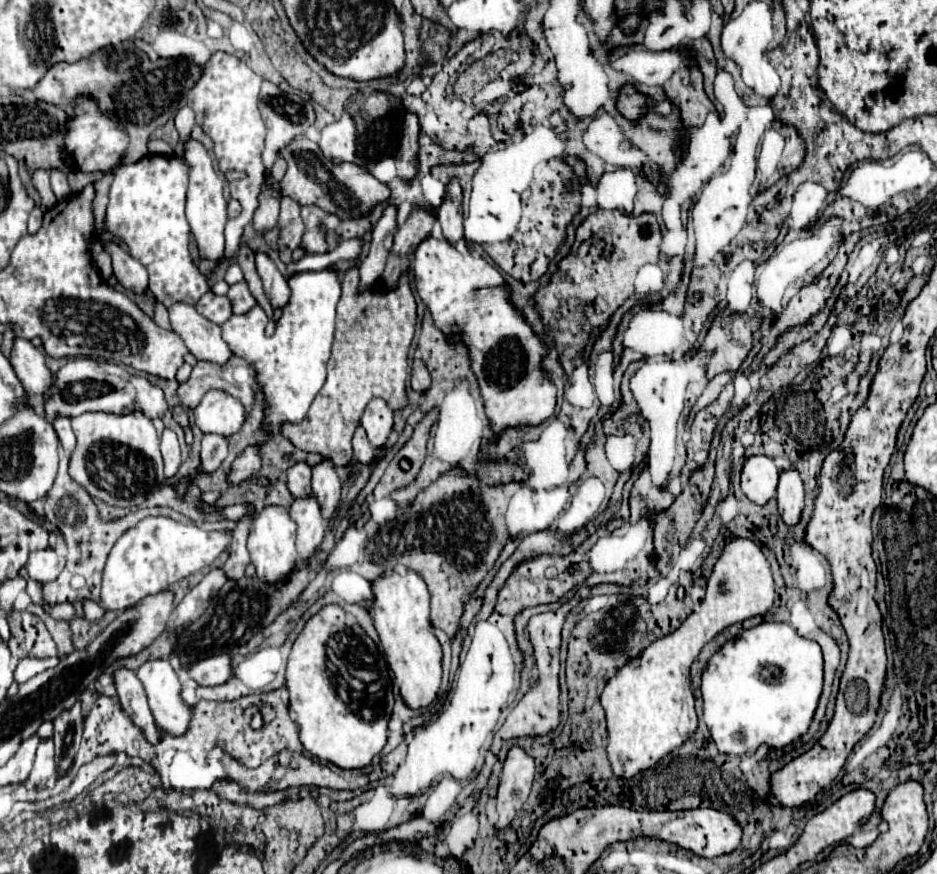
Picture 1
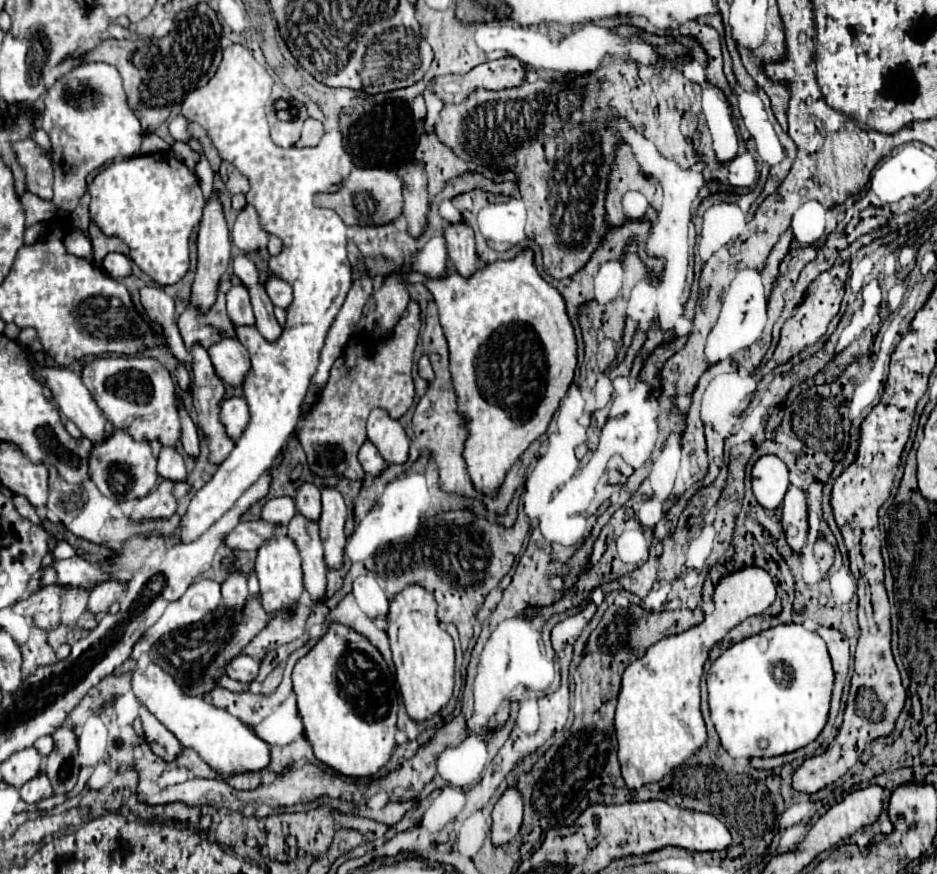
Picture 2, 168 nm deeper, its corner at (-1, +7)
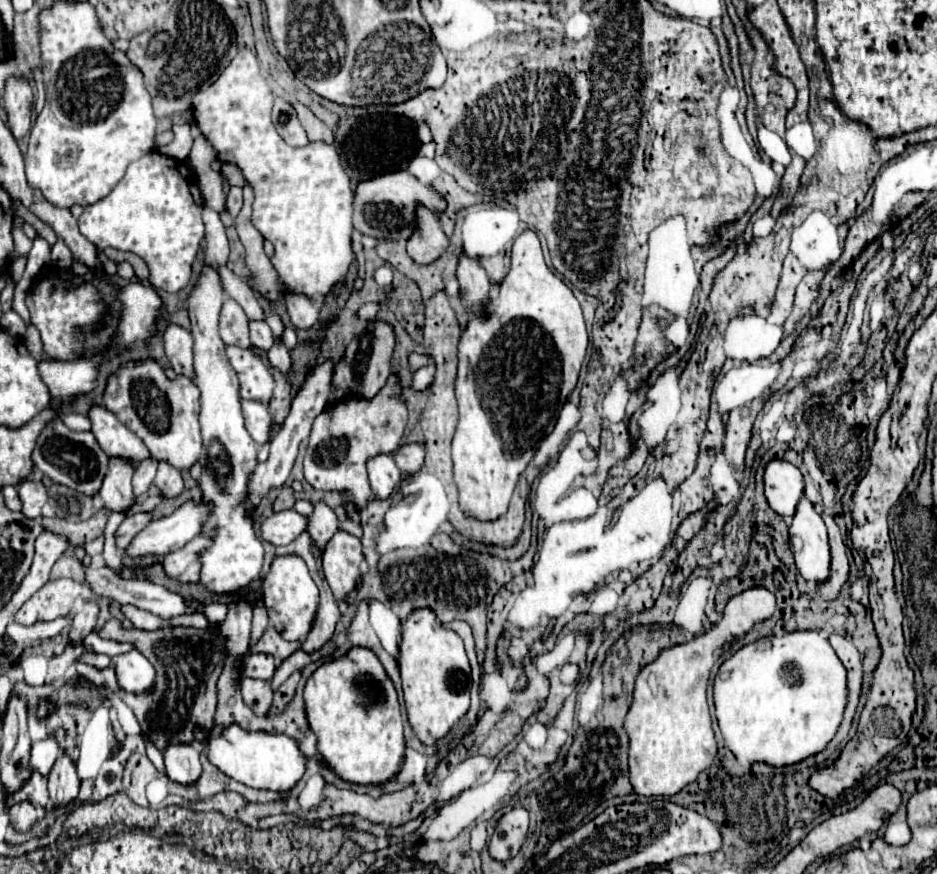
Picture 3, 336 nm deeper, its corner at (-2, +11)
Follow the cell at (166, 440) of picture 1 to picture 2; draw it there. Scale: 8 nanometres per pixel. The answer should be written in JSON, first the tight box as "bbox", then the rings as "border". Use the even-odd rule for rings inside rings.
{"bbox":[158,445,186,481],"border":[[[164,445],[160,449],[160,457],[158,457],[158,475],[164,479],[172,479],[172,481],[184,481],[186,479],[186,467],[184,467],[184,459],[180,455],[180,451],[176,447]]]}

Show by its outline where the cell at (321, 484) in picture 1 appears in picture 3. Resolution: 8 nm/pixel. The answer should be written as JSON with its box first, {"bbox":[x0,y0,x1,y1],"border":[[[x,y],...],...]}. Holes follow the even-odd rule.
{"bbox":[323,531,363,603],"border":[[[337,531],[335,537],[323,551],[323,571],[325,579],[339,603],[347,601],[361,581],[359,565],[363,561],[361,539]]]}

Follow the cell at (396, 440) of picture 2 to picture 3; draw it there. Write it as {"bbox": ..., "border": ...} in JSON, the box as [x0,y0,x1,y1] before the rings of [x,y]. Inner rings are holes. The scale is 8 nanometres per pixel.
{"bbox":[393,443,425,477],"border":[[[417,443],[405,445],[405,447],[401,447],[401,449],[395,453],[393,459],[395,459],[397,467],[401,469],[401,473],[403,473],[405,477],[415,475],[415,473],[421,471],[423,465],[425,465],[425,451],[423,451],[423,445],[417,445]]]}

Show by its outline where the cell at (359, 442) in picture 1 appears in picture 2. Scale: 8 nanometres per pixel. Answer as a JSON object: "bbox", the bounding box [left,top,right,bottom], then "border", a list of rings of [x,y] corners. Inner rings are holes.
{"bbox":[358,441,384,475],"border":[[[366,441],[366,445],[362,445],[360,453],[358,453],[358,459],[362,463],[362,469],[370,475],[378,475],[382,469],[384,469],[384,459],[382,455],[378,453],[378,449],[374,449],[374,445],[370,441]]]}

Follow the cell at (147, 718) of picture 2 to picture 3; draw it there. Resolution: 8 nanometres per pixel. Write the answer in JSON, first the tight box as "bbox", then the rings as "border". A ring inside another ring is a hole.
{"bbox":[163,743,203,785],"border":[[[197,743],[167,747],[163,757],[169,779],[179,785],[195,785],[201,777],[201,751],[203,749]]]}

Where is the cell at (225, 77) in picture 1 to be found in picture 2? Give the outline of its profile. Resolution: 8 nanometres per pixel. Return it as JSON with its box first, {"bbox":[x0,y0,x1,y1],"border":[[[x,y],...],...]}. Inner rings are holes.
{"bbox":[180,43,354,541],"border":[[[234,43],[226,49],[222,49],[222,61],[216,71],[216,75],[200,89],[188,92],[182,101],[182,115],[188,121],[196,121],[202,125],[214,147],[218,149],[218,155],[222,161],[230,161],[236,165],[240,173],[244,173],[250,179],[250,191],[246,193],[246,201],[256,207],[262,227],[278,235],[284,241],[282,253],[270,259],[270,271],[272,275],[288,281],[294,289],[294,301],[290,309],[286,309],[286,323],[282,329],[282,335],[276,341],[266,341],[260,335],[258,327],[234,325],[236,337],[247,348],[250,354],[250,371],[244,379],[244,397],[250,405],[250,423],[242,437],[236,441],[234,451],[226,457],[226,461],[218,467],[214,477],[192,497],[192,503],[188,507],[188,513],[182,517],[180,523],[180,539],[182,541],[194,541],[198,539],[210,525],[214,525],[224,513],[228,513],[234,507],[234,501],[250,487],[258,477],[270,469],[276,455],[280,453],[282,445],[292,435],[300,413],[302,413],[302,401],[306,399],[306,393],[310,389],[310,381],[318,367],[318,357],[324,345],[324,339],[328,335],[328,329],[340,311],[344,297],[352,285],[352,267],[346,257],[346,225],[344,221],[332,211],[322,209],[314,205],[314,193],[320,191],[336,191],[338,183],[346,179],[346,175],[352,171],[354,163],[350,161],[350,155],[346,153],[342,145],[342,133],[340,129],[330,129],[320,139],[318,147],[306,147],[306,149],[282,149],[272,143],[268,133],[268,121],[266,121],[266,101],[270,97],[274,81],[268,75],[268,71],[252,57],[248,49]]]}

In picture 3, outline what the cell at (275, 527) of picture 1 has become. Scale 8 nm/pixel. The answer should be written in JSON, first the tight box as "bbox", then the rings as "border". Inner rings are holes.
{"bbox":[263,557,319,641],"border":[[[277,557],[273,559],[265,579],[263,579],[263,597],[269,623],[279,631],[285,641],[301,641],[315,621],[319,609],[319,589],[311,579],[307,565],[301,557]]]}

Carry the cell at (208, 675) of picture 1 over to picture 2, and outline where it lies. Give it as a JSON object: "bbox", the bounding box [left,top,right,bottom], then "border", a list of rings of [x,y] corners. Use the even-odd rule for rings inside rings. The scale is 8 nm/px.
{"bbox":[226,653,260,683],"border":[[[240,653],[238,657],[234,657],[234,661],[230,661],[230,663],[226,665],[226,675],[228,675],[230,679],[240,681],[240,683],[248,683],[248,681],[252,681],[252,679],[256,677],[258,665],[260,665],[258,659]]]}

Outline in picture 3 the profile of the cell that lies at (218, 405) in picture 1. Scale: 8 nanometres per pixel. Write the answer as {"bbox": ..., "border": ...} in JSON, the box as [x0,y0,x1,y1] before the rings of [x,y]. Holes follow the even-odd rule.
{"bbox":[243,401,271,445],"border":[[[243,401],[243,415],[245,415],[245,427],[255,439],[257,445],[265,445],[271,441],[271,413],[265,403],[259,401]]]}

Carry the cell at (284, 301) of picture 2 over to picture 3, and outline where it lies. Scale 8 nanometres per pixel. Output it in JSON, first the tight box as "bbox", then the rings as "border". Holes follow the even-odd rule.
{"bbox":[285,293,321,331],"border":[[[287,293],[285,295],[285,305],[287,305],[289,319],[291,319],[291,323],[297,329],[309,331],[311,327],[315,327],[319,323],[321,305],[319,303],[313,303],[309,297],[295,295],[295,293]]]}

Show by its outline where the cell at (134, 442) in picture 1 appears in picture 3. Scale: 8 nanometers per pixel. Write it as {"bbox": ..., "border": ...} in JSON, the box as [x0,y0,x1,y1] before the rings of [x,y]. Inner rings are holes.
{"bbox":[101,459,133,511],"border":[[[109,459],[109,471],[105,475],[103,487],[101,487],[101,499],[105,503],[107,511],[127,511],[133,503],[133,489],[131,489],[131,477],[133,477],[133,467],[123,461],[123,459]]]}

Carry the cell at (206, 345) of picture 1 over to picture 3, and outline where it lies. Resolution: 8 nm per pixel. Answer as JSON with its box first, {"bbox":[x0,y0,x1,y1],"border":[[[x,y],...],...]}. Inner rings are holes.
{"bbox":[227,347,275,403],"border":[[[227,347],[227,357],[239,375],[241,397],[269,403],[273,397],[275,381],[271,377],[269,367],[261,361],[261,357],[257,357],[251,349],[241,347]]]}

